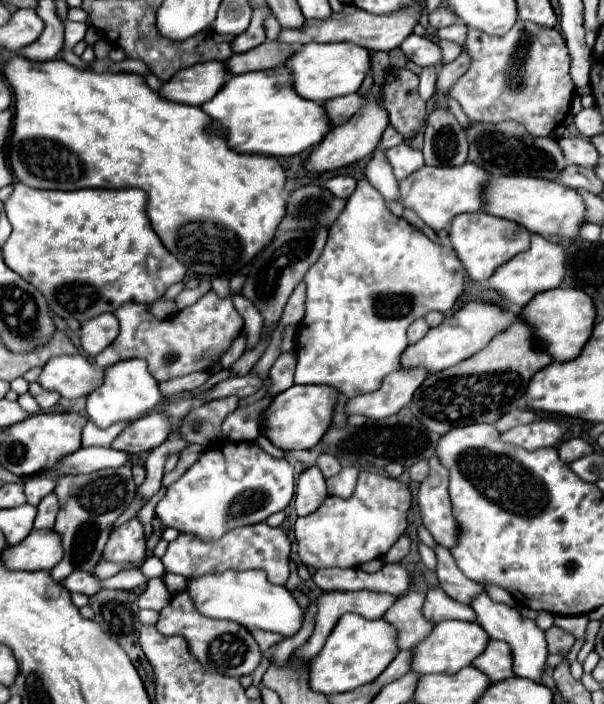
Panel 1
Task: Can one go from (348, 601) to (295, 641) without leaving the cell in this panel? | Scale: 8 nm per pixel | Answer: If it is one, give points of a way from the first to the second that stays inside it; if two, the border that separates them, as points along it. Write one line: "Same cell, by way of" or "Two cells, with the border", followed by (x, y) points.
Two cells, with the border (302, 648), (306, 644), (306, 641), (311, 637), (311, 634), (314, 630), (315, 618), (318, 612), (317, 600)

